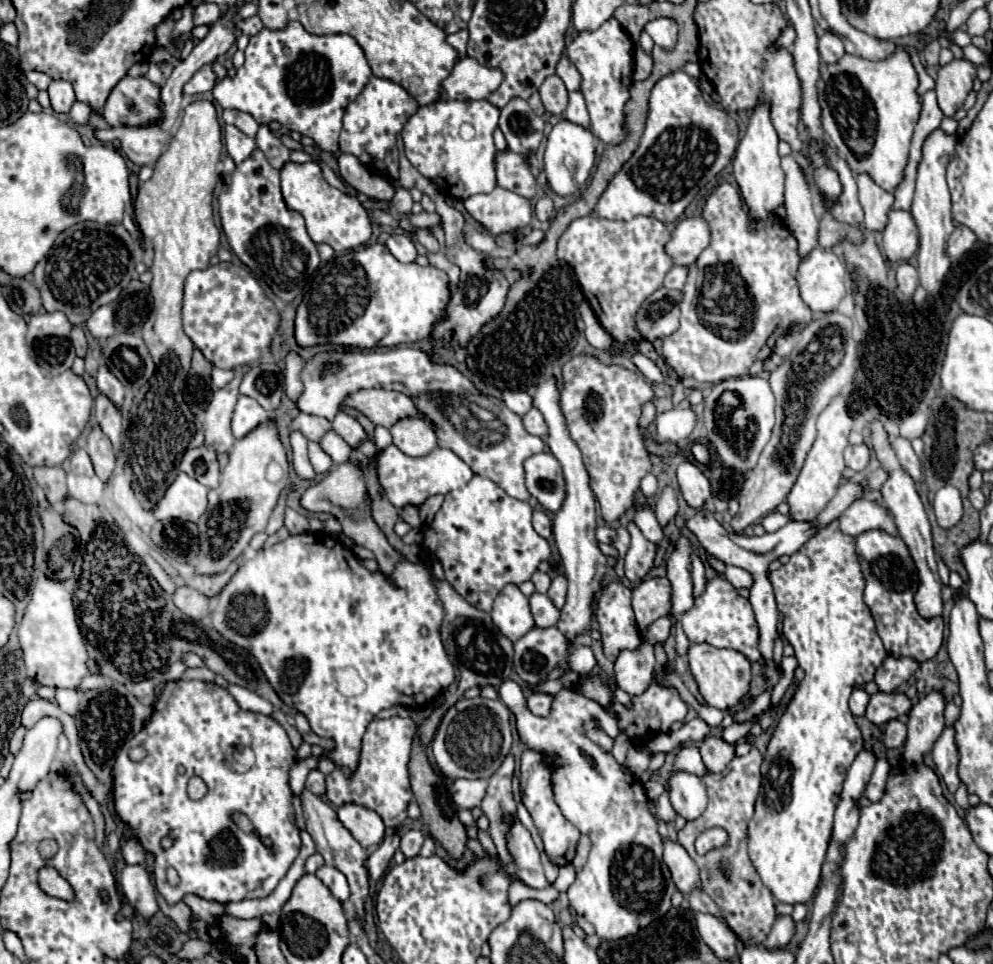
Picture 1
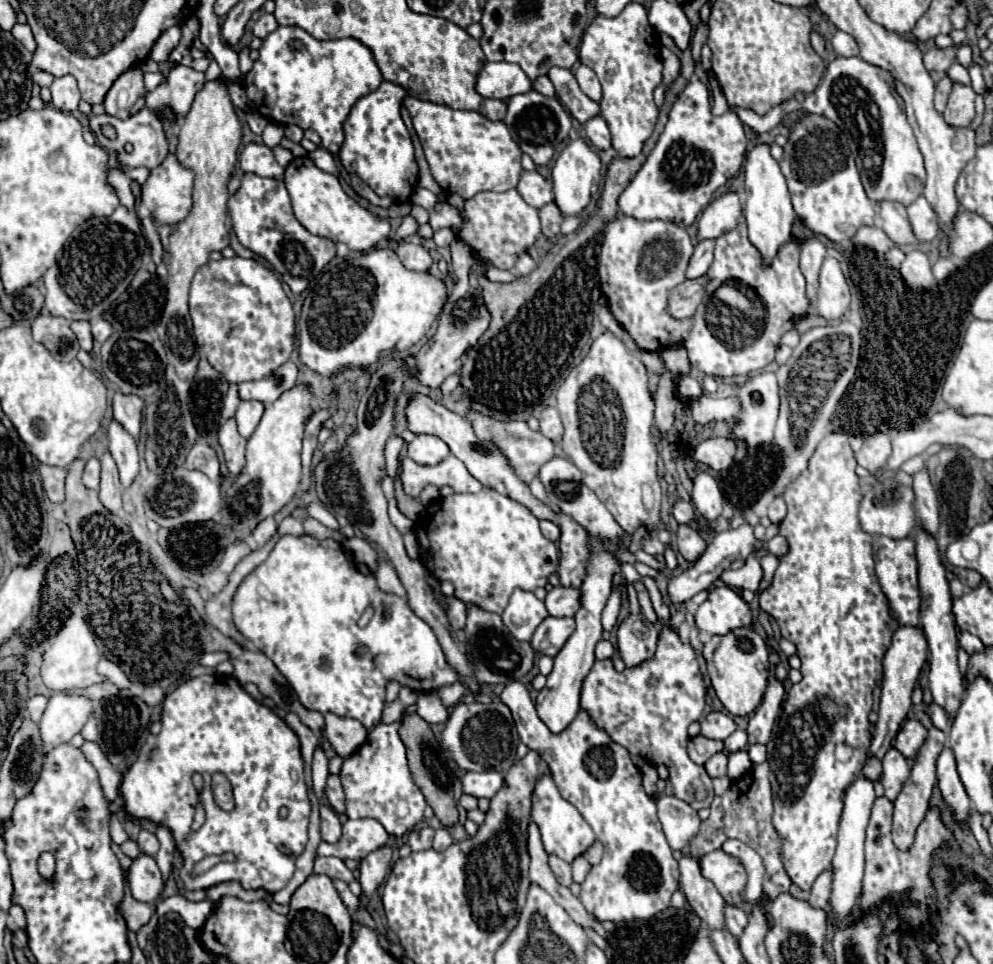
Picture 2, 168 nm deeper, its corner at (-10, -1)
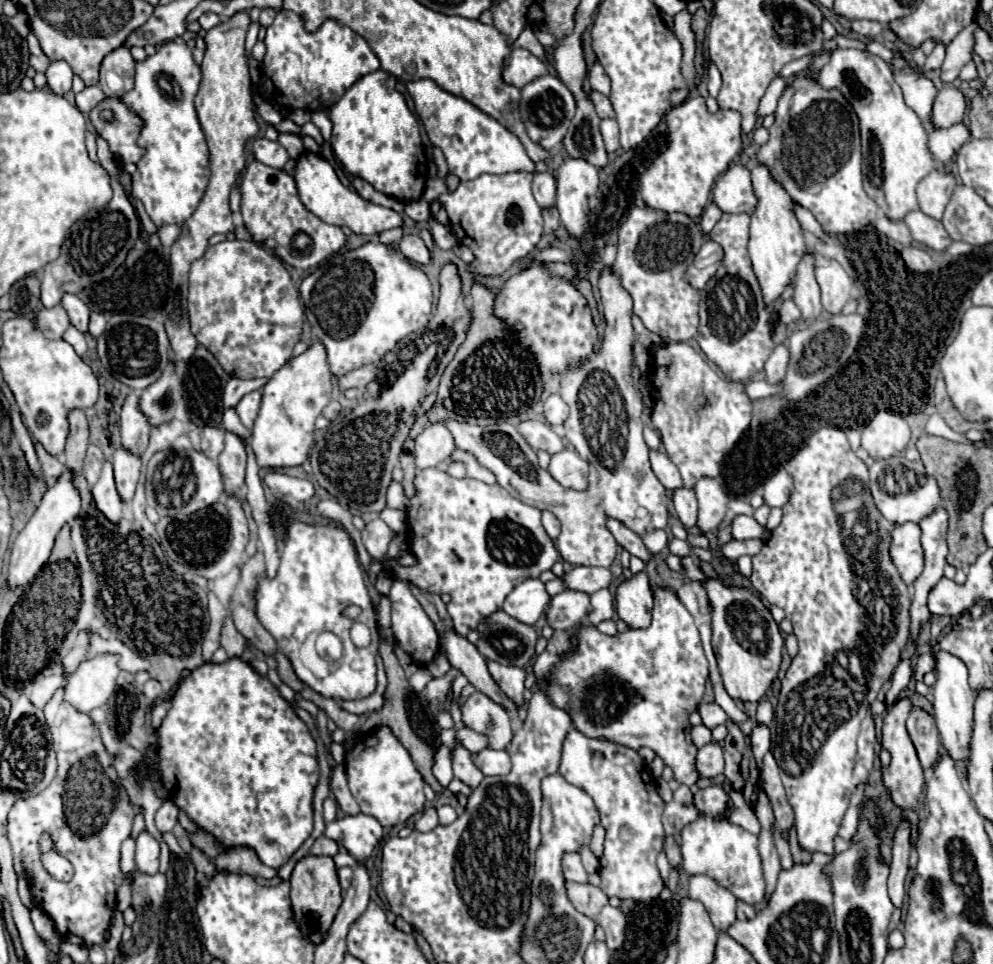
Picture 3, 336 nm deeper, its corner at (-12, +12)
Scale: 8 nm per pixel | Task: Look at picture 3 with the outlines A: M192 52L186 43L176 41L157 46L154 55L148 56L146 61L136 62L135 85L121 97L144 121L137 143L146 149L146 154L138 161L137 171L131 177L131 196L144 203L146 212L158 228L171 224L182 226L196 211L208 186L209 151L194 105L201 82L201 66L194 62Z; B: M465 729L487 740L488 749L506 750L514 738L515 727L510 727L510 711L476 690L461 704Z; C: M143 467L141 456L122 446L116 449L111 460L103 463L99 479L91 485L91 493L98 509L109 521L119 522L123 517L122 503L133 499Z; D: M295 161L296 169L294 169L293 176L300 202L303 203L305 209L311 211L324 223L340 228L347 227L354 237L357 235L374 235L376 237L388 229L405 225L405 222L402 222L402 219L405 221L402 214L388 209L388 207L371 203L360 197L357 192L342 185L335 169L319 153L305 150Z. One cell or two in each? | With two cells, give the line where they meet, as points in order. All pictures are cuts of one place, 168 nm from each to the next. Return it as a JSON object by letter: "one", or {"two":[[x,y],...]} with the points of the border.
{"A":"one","B":"one","C":{"two":[[111,459],[115,487],[123,501]]},"D":"one"}

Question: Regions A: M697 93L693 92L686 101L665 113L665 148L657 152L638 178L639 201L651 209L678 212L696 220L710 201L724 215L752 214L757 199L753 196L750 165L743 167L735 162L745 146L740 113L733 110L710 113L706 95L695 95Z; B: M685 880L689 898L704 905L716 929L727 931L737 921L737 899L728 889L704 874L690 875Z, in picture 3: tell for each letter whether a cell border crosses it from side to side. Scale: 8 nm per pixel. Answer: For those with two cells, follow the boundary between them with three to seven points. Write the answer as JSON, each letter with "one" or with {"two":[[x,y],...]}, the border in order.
{"A":{"two":[[734,162],[716,178],[710,192],[710,200]]},"B":"one"}

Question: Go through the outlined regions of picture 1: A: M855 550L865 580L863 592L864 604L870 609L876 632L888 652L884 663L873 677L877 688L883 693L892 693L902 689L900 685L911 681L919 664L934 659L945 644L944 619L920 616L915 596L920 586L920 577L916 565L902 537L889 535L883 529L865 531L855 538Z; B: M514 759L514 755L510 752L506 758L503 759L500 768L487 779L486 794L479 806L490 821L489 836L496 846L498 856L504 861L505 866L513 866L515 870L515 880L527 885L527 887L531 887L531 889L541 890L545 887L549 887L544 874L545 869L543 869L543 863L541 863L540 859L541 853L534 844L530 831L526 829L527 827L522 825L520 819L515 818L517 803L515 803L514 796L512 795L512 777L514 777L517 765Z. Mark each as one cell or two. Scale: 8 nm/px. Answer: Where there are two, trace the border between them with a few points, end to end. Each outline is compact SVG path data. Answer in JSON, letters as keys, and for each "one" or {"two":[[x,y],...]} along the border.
{"A":{"two":[[888,656],[911,657],[918,664]]},"B":{"two":[[515,818],[508,824],[506,831],[506,848],[512,858],[512,864]]}}

